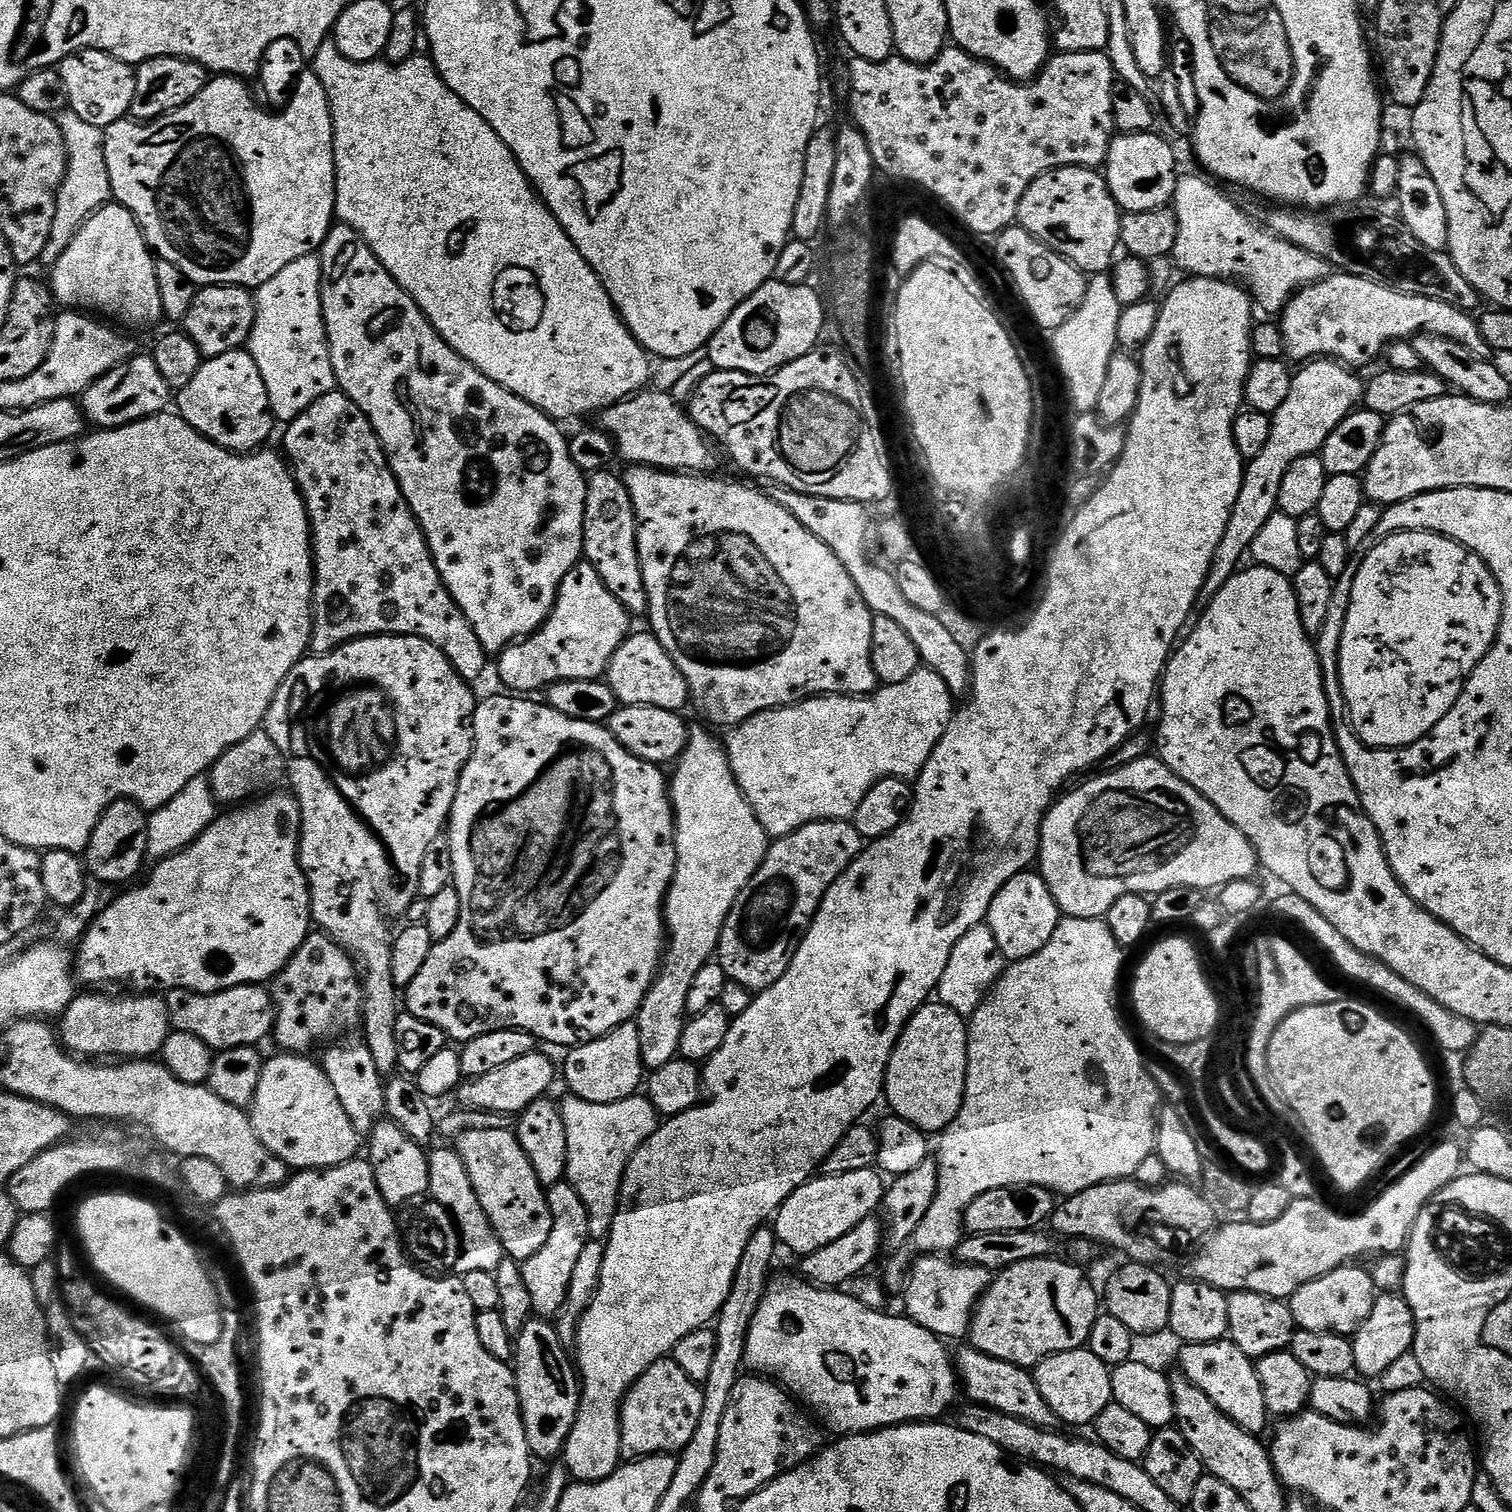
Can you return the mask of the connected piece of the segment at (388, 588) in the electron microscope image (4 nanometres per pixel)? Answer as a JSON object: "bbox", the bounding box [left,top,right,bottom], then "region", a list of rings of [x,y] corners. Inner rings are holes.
{"bbox":[283,390,490,682],"region":[[[337,390],[318,398],[287,428],[283,451],[294,469],[296,484],[308,508],[308,519],[312,521],[314,572],[318,579],[314,584],[311,651],[324,656],[363,636],[417,636],[438,646],[463,680],[475,682],[488,660],[490,664],[489,653],[478,642],[478,634],[474,634],[442,582],[428,540],[402,494],[388,453],[370,418],[351,398]]]}

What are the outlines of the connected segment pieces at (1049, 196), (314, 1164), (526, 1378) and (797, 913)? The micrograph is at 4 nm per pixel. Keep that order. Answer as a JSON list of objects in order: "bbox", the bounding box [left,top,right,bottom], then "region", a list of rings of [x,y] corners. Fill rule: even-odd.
[{"bbox":[1018,168,1122,274],"region":[[[1054,168],[1039,176],[1026,190],[1026,194],[1022,194],[1018,224],[1045,246],[1054,249],[1059,256],[1075,264],[1081,272],[1104,274],[1113,267],[1112,255],[1120,248],[1121,215],[1122,210],[1116,205],[1107,179],[1099,171],[1090,168]]]},{"bbox":[250,1052,362,1170],"region":[[[284,1052],[280,1056],[268,1056],[264,1061],[262,1078],[258,1082],[256,1096],[250,1105],[252,1128],[258,1138],[272,1151],[279,1160],[284,1161],[292,1170],[323,1170],[333,1168],[357,1159],[362,1148],[361,1133],[350,1122],[334,1086],[324,1073],[323,1067],[304,1054]]]},{"bbox":[514,1318,581,1460],"region":[[[529,1318],[514,1340],[516,1389],[520,1392],[520,1408],[528,1431],[528,1445],[533,1457],[548,1460],[564,1451],[580,1405],[581,1381],[569,1349],[560,1341],[555,1323],[548,1318]]]},{"bbox":[718,820,866,994],"region":[[[815,820],[788,836],[773,839],[768,846],[760,868],[750,878],[750,882],[738,894],[737,904],[730,910],[720,935],[718,962],[729,980],[746,986],[748,991],[759,994],[766,991],[790,966],[800,941],[804,939],[820,909],[824,896],[834,886],[834,882],[848,869],[860,855],[866,842],[858,834],[855,823],[847,820]]]}]

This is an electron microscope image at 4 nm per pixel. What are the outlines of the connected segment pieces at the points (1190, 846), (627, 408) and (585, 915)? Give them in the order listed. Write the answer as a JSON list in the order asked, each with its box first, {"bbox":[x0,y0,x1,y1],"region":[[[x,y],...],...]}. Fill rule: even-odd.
[{"bbox":[1038,756,1254,920],"region":[[[1150,756],[1121,763],[1117,772],[1085,779],[1081,788],[1065,791],[1049,809],[1040,827],[1038,871],[1065,917],[1098,920],[1107,917],[1110,906],[1126,894],[1155,898],[1162,891],[1182,887],[1219,890],[1231,880],[1253,875],[1254,849],[1242,830],[1234,827],[1194,786],[1171,772],[1163,760],[1151,760]]]},{"bbox":[599,390,705,472],"region":[[[641,390],[617,404],[609,404],[599,413],[599,427],[609,433],[614,441],[615,451],[628,466],[658,468],[661,472],[692,470],[696,456],[704,452],[705,441],[696,427],[691,415],[679,408],[677,398],[672,392]],[[701,440],[701,441],[700,441]]]},{"bbox":[407,694,676,1046],"region":[[[503,694],[504,696],[488,696],[479,701],[476,705],[476,713],[472,716],[472,757],[462,770],[460,781],[458,782],[458,794],[454,800],[452,814],[448,817],[446,825],[446,843],[448,849],[452,851],[452,879],[454,887],[458,890],[462,910],[460,911],[460,921],[450,934],[450,938],[433,943],[432,952],[426,958],[422,970],[413,978],[407,986],[408,995],[407,1011],[413,1016],[422,1018],[431,1024],[437,1024],[444,1032],[445,1037],[452,1036],[459,1042],[467,1042],[478,1038],[482,1034],[490,1034],[498,1030],[507,1028],[517,1028],[523,1032],[528,1032],[537,1039],[545,1040],[548,1044],[568,1044],[575,1046],[585,1040],[591,1040],[598,1036],[604,1036],[612,1032],[618,1026],[629,1023],[639,1013],[642,1002],[646,994],[652,989],[652,983],[656,980],[656,973],[660,970],[664,949],[666,947],[666,925],[664,923],[664,903],[668,899],[669,889],[672,887],[672,880],[676,874],[676,841],[674,839],[674,813],[670,799],[670,784],[663,776],[661,769],[654,764],[647,764],[644,760],[639,760],[634,754],[627,752],[617,740],[612,737],[604,724],[591,724],[585,720],[575,720],[566,714],[562,714],[558,709],[549,706],[547,703],[535,704],[535,699],[521,698],[516,694]]]}]

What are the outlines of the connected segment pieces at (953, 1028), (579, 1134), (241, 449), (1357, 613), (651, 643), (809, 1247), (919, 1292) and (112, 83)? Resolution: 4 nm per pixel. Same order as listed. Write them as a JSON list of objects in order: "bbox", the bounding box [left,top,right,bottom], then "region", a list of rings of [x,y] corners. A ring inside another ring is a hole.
[{"bbox":[884,1002,968,1134],"region":[[[929,1002],[912,1015],[904,1032],[898,1038],[896,1049],[884,1076],[884,1096],[891,1111],[925,1134],[943,1133],[957,1123],[960,1108],[964,1105],[964,1087],[968,1077],[968,1033],[965,1017],[939,1002]]]},{"bbox":[562,1094,658,1241],"region":[[[644,1094],[609,1104],[586,1102],[573,1095],[567,1099],[562,1104],[568,1139],[566,1180],[575,1188],[586,1206],[589,1237],[607,1241],[616,1217],[624,1172],[632,1161],[633,1154],[656,1133],[658,1113],[655,1105]]]},{"bbox":[178,350,274,454],"region":[[[237,350],[235,352],[227,352],[221,356],[213,356],[201,363],[198,374],[194,376],[190,383],[185,388],[179,389],[178,400],[180,396],[180,408],[178,408],[179,415],[183,416],[184,421],[193,428],[196,432],[201,432],[207,440],[213,440],[218,446],[222,446],[228,452],[239,452],[241,454],[251,454],[257,450],[263,449],[264,444],[272,436],[272,424],[274,425],[274,417],[272,415],[272,407],[270,406],[270,398],[266,390],[266,382],[262,382],[262,374],[258,370],[258,366],[254,362],[251,352],[247,350]]]},{"bbox":[1340,536,1504,750],"region":[[[1399,536],[1394,540],[1379,541],[1375,546],[1377,548],[1361,562],[1360,569],[1356,572],[1356,581],[1352,584],[1352,597],[1346,600],[1348,613],[1344,619],[1344,633],[1340,643],[1340,692],[1348,703],[1347,719],[1360,741],[1370,748],[1395,750],[1408,748],[1423,740],[1458,702],[1464,693],[1464,683],[1496,640],[1504,609],[1504,595],[1500,586],[1493,583],[1493,572],[1488,567],[1481,567],[1481,558],[1472,559],[1472,556],[1467,556],[1460,548],[1456,548],[1455,544],[1444,543],[1444,540],[1433,536]]]},{"bbox":[606,631,690,713],"region":[[[651,631],[635,632],[625,639],[608,664],[606,682],[614,690],[617,701],[624,706],[641,704],[683,713],[684,707],[690,704],[690,697],[688,683],[680,672],[680,667]]]},{"bbox":[774,1167,886,1258],"region":[[[870,1167],[833,1176],[820,1174],[807,1180],[798,1186],[798,1190],[794,1190],[794,1194],[790,1194],[790,1198],[786,1198],[774,1217],[777,1241],[783,1247],[785,1244],[790,1251],[797,1252],[797,1257],[803,1258],[830,1242],[836,1242],[842,1234],[850,1234],[858,1222],[873,1215],[883,1205],[886,1191],[886,1180],[883,1178],[875,1167]]]},{"bbox":[904,1254,994,1337],"region":[[[924,1254],[917,1259],[920,1261],[913,1268],[911,1265],[910,1275],[907,1277],[908,1293],[904,1296],[904,1304],[908,1307],[906,1312],[911,1319],[933,1332],[935,1336],[967,1337],[972,1326],[972,1313],[994,1276],[987,1268],[965,1263],[961,1263],[960,1268],[954,1269],[953,1272],[948,1272],[943,1258],[945,1257],[940,1254]]]},{"bbox":[58,48,136,130],"region":[[[88,48],[85,52],[75,52],[61,60],[58,71],[62,82],[66,82],[69,109],[78,114],[82,122],[90,122],[90,126],[106,130],[131,113],[136,97],[136,73],[133,65],[124,64],[105,52]]]}]

